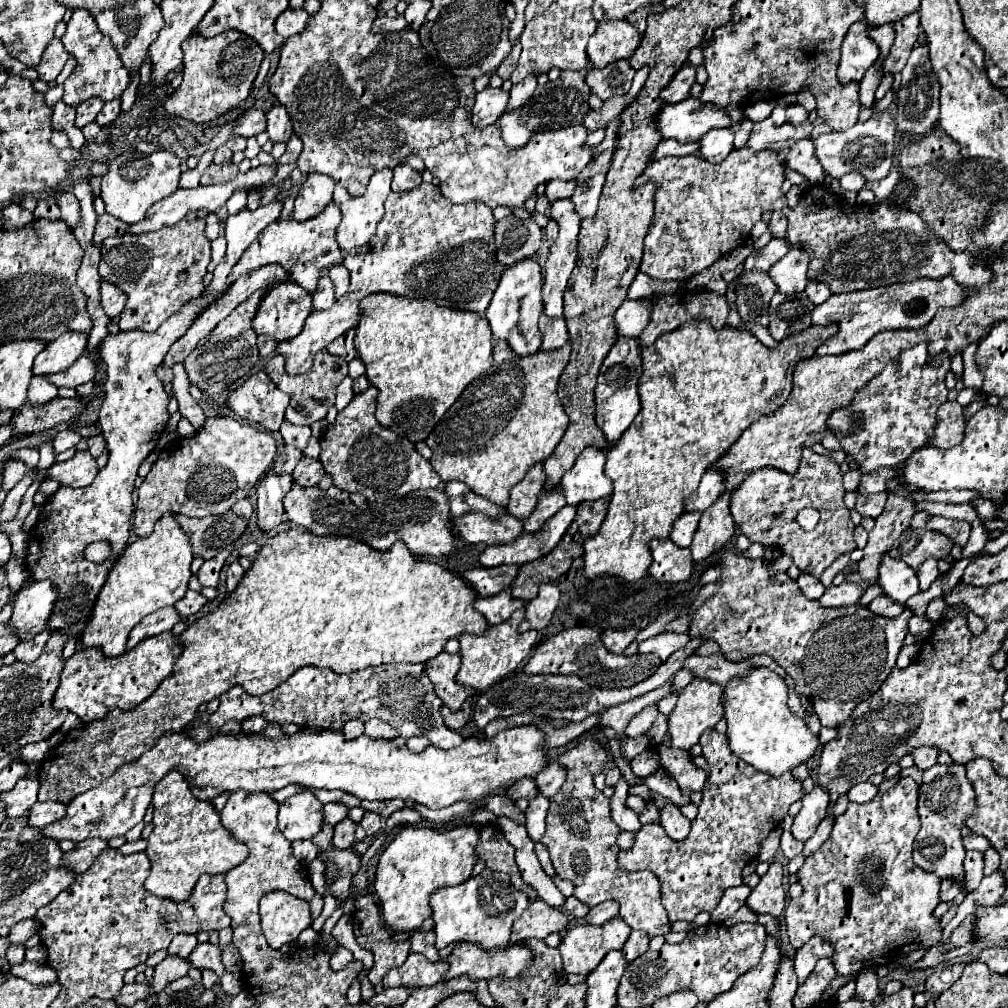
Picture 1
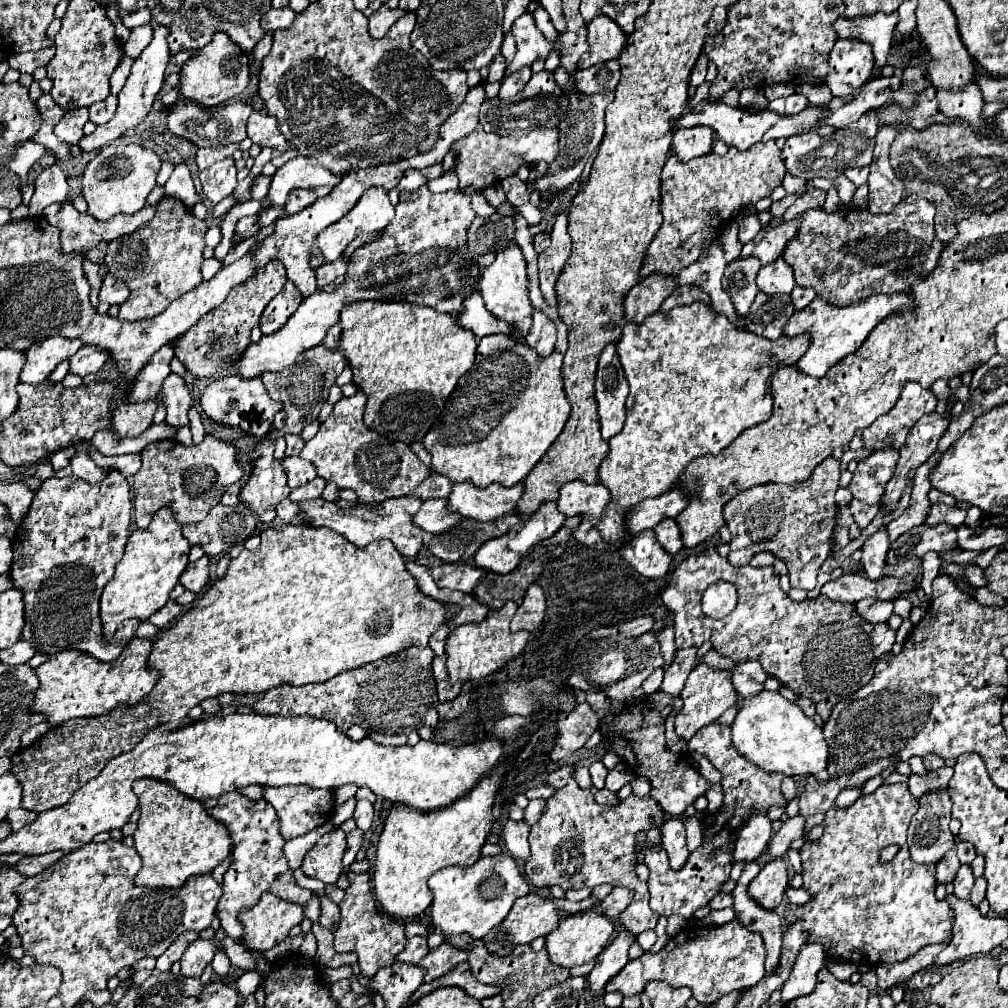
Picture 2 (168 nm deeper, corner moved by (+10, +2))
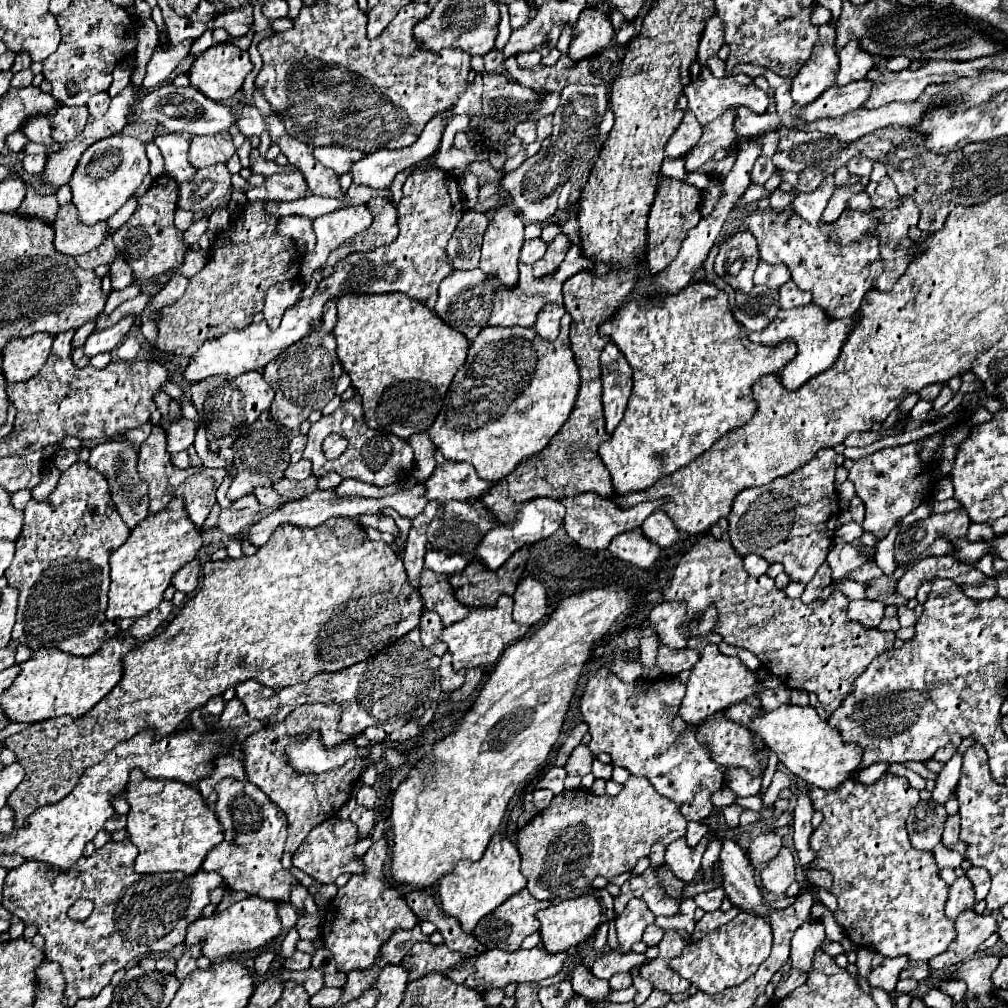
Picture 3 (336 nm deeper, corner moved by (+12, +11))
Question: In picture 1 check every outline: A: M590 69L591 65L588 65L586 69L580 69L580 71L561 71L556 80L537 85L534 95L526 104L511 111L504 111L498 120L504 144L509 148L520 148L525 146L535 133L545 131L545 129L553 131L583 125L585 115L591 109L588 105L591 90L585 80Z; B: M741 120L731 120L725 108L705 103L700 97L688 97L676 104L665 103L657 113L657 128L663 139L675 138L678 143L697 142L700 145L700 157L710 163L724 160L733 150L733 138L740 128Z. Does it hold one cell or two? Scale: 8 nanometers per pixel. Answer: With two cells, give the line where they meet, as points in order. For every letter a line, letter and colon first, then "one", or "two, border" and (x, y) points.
A: one
B: two, border (734, 131), (729, 126), (712, 127), (697, 141)

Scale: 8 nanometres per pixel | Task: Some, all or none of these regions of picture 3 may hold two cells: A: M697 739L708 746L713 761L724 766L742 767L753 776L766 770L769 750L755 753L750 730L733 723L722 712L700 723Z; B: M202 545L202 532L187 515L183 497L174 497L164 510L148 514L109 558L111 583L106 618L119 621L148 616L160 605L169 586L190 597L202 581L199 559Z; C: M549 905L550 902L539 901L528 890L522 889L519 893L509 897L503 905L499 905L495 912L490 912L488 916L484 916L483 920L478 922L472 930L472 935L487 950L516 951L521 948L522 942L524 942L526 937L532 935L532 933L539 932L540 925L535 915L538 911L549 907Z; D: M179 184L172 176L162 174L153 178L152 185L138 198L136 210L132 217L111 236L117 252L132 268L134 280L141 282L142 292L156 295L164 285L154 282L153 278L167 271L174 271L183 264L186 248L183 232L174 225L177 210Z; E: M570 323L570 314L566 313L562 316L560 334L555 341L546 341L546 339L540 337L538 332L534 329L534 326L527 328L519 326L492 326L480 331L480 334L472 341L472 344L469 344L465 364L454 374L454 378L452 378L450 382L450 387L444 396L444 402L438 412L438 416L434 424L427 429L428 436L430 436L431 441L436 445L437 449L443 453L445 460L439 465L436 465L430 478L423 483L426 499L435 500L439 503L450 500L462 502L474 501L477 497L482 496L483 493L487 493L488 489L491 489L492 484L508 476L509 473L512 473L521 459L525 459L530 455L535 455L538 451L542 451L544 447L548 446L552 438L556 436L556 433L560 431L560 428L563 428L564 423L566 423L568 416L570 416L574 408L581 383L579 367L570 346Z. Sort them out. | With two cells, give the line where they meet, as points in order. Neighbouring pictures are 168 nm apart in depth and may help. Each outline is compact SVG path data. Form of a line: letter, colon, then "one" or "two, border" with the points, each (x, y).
A: one
B: two, border (198, 557), (187, 562), (171, 577), (171, 585)
C: one
D: one
E: two, border (445, 459), (465, 461), (472, 466), (481, 478), (493, 483)

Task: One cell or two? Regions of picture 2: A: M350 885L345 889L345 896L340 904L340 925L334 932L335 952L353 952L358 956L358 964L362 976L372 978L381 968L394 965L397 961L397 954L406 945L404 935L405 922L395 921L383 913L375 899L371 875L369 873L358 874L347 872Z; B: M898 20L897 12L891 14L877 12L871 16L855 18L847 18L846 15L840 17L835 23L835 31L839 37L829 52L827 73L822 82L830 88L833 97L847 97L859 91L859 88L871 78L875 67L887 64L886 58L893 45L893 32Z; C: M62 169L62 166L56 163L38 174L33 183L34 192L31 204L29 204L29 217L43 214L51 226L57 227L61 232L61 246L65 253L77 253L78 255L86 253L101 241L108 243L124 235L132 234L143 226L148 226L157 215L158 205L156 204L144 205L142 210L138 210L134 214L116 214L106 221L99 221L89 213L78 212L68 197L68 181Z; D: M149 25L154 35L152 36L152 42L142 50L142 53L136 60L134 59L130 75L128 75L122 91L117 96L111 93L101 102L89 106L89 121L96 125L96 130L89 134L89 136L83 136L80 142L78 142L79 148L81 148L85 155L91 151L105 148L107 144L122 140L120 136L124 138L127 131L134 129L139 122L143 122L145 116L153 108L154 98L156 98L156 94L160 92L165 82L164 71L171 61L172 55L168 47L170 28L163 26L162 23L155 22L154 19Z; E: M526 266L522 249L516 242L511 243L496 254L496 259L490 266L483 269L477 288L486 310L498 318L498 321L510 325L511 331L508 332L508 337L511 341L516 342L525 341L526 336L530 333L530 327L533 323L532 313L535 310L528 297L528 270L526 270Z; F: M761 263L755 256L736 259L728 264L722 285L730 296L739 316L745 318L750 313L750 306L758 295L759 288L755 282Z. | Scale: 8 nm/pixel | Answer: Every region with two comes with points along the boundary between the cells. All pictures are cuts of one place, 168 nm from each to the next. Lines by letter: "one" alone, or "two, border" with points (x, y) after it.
A: one
B: two, border (839, 36), (850, 35), (853, 38), (866, 41), (872, 48), (875, 66)
C: two, border (69, 200), (44, 205), (41, 208), (42, 213)
D: two, border (117, 96), (113, 115), (105, 123), (96, 125)
E: one
F: one

